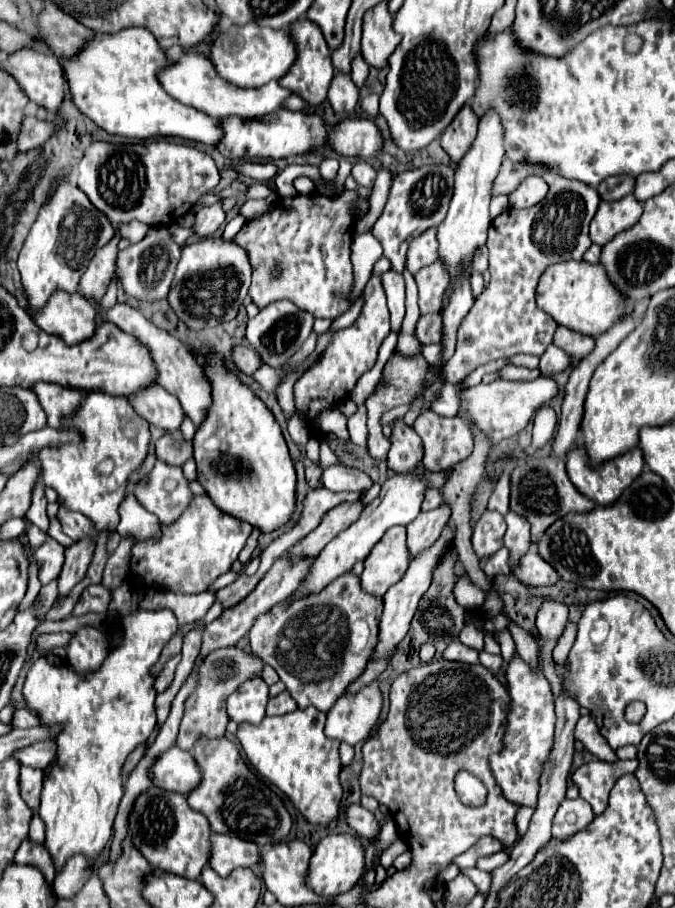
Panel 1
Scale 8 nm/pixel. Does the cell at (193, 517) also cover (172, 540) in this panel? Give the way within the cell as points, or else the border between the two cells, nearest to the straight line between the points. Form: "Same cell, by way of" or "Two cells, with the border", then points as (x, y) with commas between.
Same cell, by way of (186, 532)

